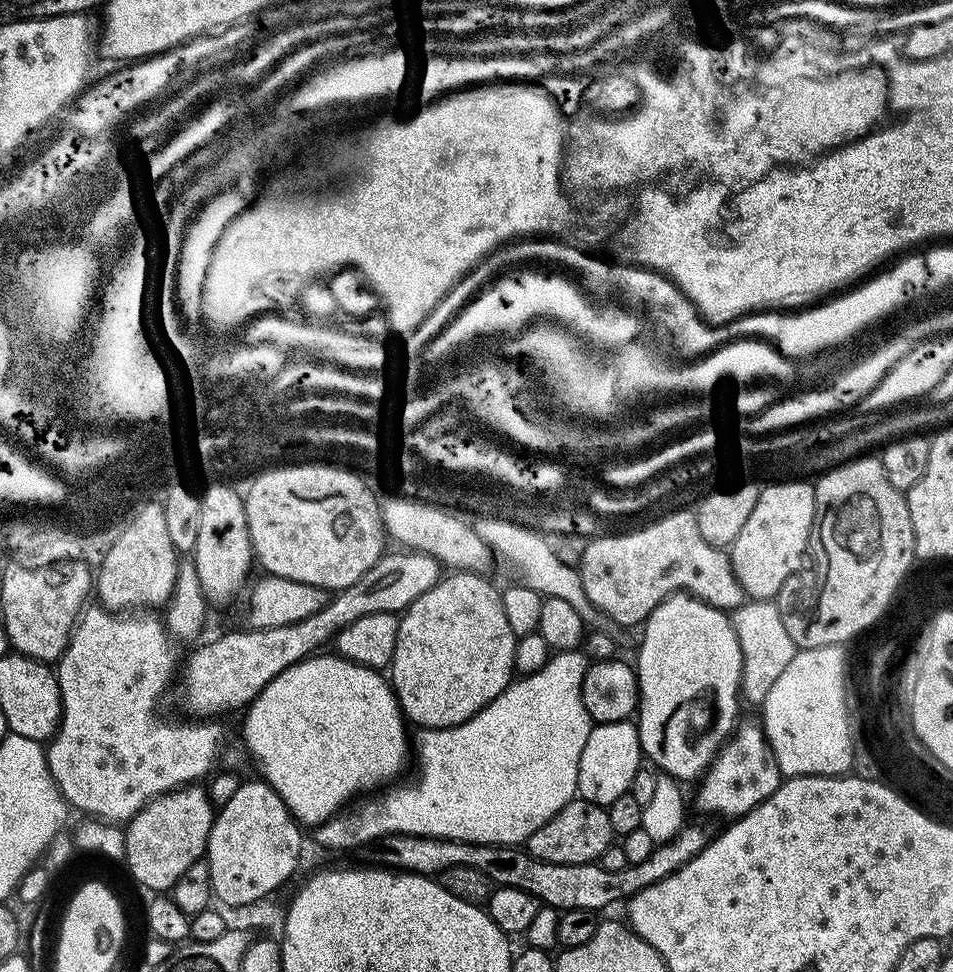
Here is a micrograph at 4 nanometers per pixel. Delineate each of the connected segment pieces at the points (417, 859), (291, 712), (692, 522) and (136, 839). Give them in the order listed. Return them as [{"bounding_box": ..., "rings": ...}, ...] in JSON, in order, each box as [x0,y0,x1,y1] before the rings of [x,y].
[{"bounding_box":[366,823,714,914],"rings":[[[685,823],[676,837],[670,838],[665,844],[656,845],[646,862],[628,863],[622,870],[602,870],[599,862],[587,866],[546,862],[534,858],[523,847],[514,844],[471,844],[425,836],[383,836],[367,845],[366,853],[369,865],[429,878],[439,877],[441,872],[454,866],[470,866],[470,870],[482,870],[482,874],[492,879],[493,885],[502,888],[514,886],[514,890],[526,890],[526,894],[534,894],[541,905],[558,908],[561,912],[590,910],[600,914],[603,908],[619,900],[631,900],[634,894],[638,894],[638,890],[646,890],[646,886],[654,886],[654,882],[662,882],[662,878],[686,866],[686,862],[702,854],[702,850],[713,838],[714,832],[706,825]]]},{"bounding_box":[242,654,410,826],"rings":[[[313,654],[282,670],[243,713],[242,743],[248,749],[254,768],[260,771],[257,772],[259,779],[275,790],[304,826],[323,824],[345,807],[350,798],[391,785],[403,770],[408,752],[410,756],[409,725],[391,683],[385,677],[383,680],[377,669],[355,664],[339,654],[324,655]]]},{"bounding_box":[578,511,746,627],"rings":[[[691,511],[672,512],[637,532],[624,532],[621,536],[608,535],[597,535],[583,545],[578,569],[590,602],[623,627],[643,625],[667,596],[687,594],[721,610],[733,610],[746,600],[744,590],[732,569],[729,553],[723,548],[715,548],[713,544],[706,542],[706,538],[702,538],[698,522]]]},{"bounding_box":[123,786,214,894],"rings":[[[185,786],[183,788],[175,788],[172,792],[165,792],[162,796],[157,796],[156,799],[149,802],[142,810],[138,810],[138,814],[134,814],[131,820],[127,821],[126,827],[123,829],[125,838],[125,852],[123,859],[128,862],[128,872],[141,884],[144,888],[149,888],[149,893],[164,894],[172,890],[175,884],[181,878],[182,874],[186,874],[190,866],[198,862],[208,851],[208,835],[212,829],[214,819],[214,807],[211,798],[208,796],[208,789],[204,786]]]}]

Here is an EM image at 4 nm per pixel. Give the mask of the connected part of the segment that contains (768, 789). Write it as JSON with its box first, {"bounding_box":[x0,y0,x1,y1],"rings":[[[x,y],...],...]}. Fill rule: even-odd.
{"bounding_box":[696,723,782,818],"rings":[[[741,723],[720,748],[710,767],[699,777],[700,789],[696,792],[696,808],[712,816],[739,818],[754,810],[782,783],[780,767],[772,757],[772,748],[759,723]]]}

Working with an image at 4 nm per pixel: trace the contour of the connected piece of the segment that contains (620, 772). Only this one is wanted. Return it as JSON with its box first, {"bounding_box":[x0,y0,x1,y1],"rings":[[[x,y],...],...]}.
{"bounding_box":[578,719,641,806],"rings":[[[631,719],[596,724],[590,730],[590,738],[586,738],[586,746],[582,746],[582,758],[578,758],[579,799],[607,806],[614,798],[632,791],[634,774],[641,767],[640,729]]]}

